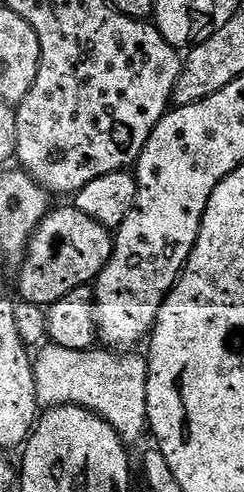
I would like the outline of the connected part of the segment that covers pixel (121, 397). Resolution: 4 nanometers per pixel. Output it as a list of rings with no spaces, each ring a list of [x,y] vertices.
[[[52,344],[49,349],[43,350],[33,361],[33,370],[35,372],[35,393],[40,406],[79,406],[89,411],[93,411],[95,415],[99,415],[105,422],[110,424],[118,433],[124,444],[139,442],[148,432],[147,424],[147,365],[146,360],[123,361],[113,351],[107,351],[103,354],[92,352],[91,359],[83,359],[82,352],[76,352],[65,348],[61,345]]]

